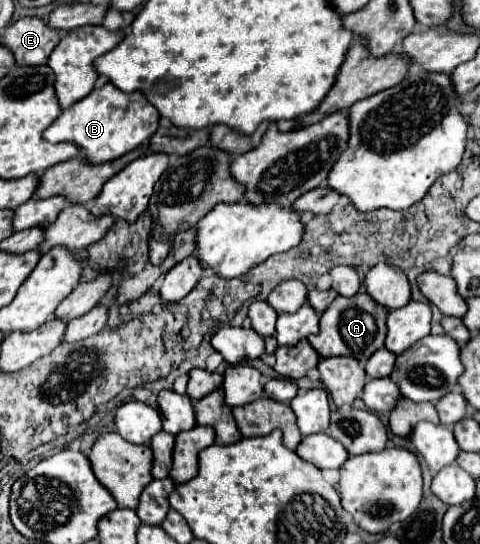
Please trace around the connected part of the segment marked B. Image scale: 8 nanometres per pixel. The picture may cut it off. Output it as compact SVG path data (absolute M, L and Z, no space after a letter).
M104 84L102 88L92 90L86 98L78 100L74 106L62 110L42 138L46 138L50 144L76 144L82 148L84 160L88 164L106 164L144 146L156 132L158 120L158 110L154 110L154 106L150 106L142 94L122 94L116 86Z

